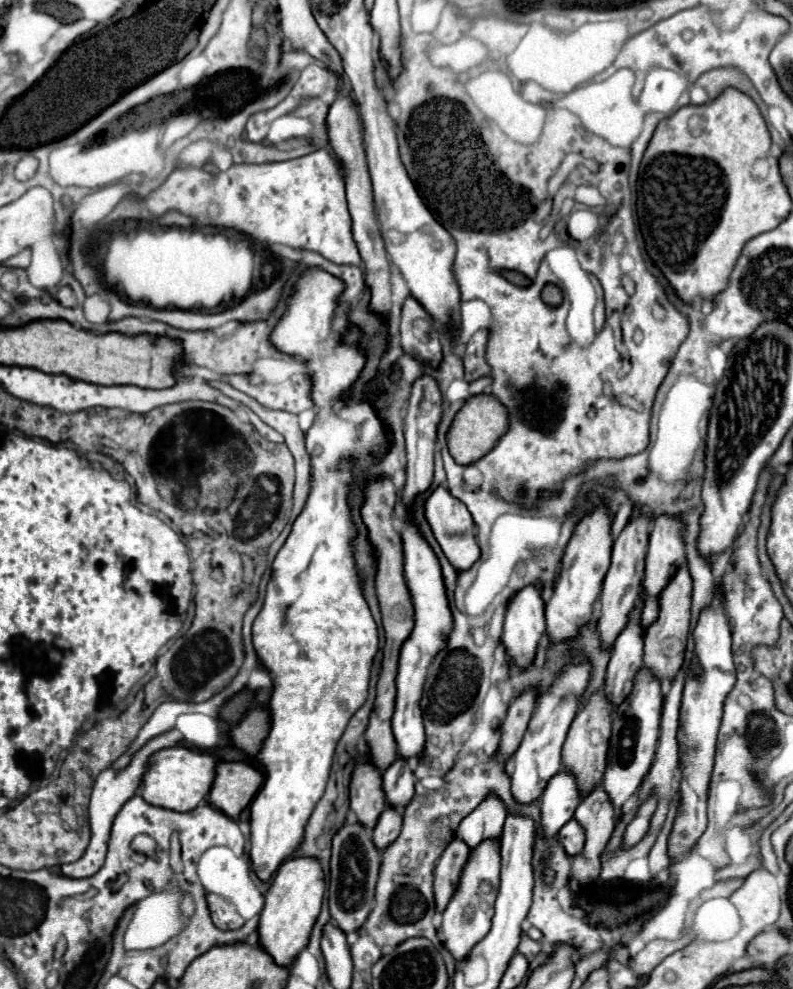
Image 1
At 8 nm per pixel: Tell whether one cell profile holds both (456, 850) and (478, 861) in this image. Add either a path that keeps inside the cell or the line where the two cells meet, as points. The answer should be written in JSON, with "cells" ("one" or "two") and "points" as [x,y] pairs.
{"cells":"two","points":[[442,912],[447,908],[453,893],[457,890],[461,873],[467,864],[472,848]]}

